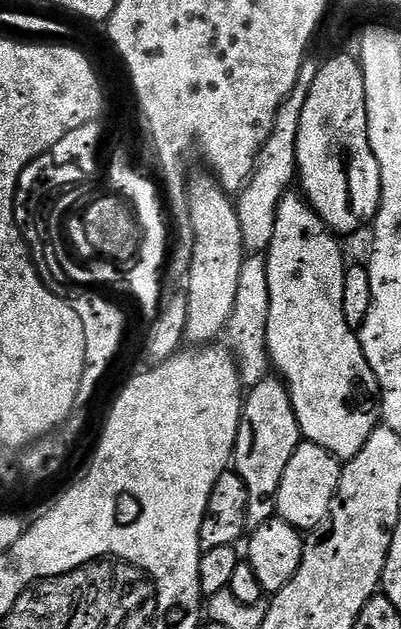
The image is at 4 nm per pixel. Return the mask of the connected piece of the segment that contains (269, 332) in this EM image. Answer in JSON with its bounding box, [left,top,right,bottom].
[266,191,381,459]

